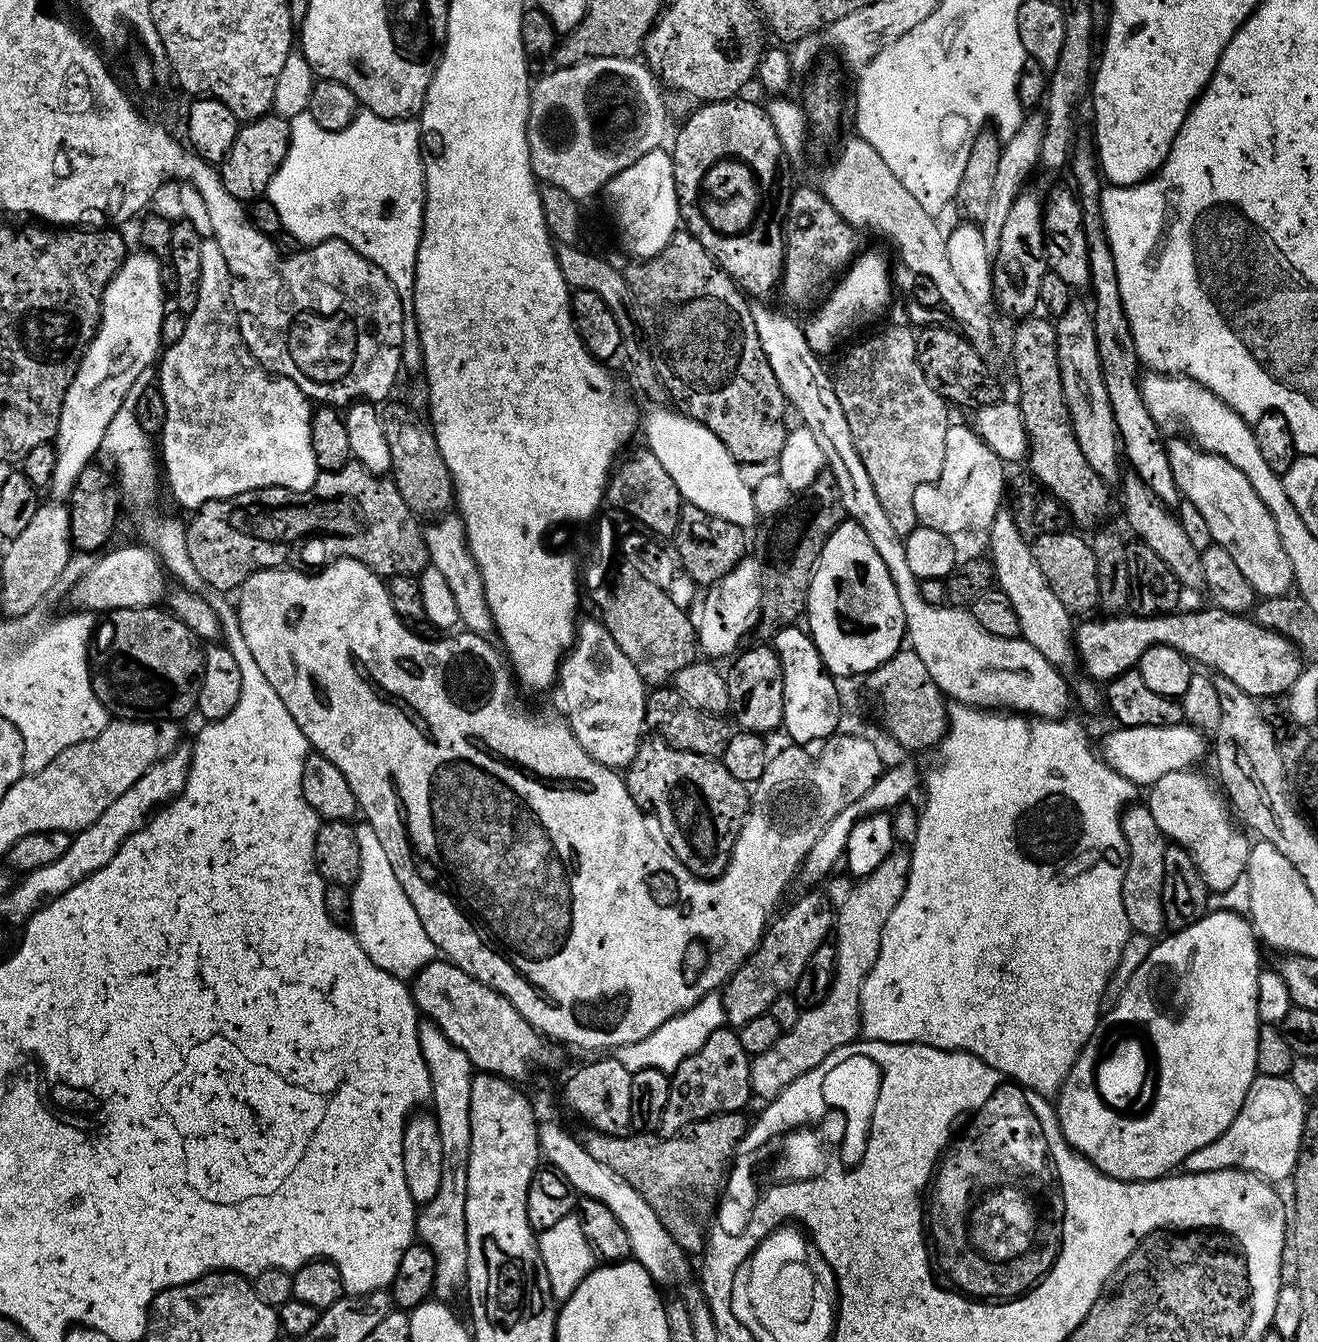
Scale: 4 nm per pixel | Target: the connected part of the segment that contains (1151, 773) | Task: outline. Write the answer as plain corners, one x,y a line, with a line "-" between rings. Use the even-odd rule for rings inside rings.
1186,723
1133,728
1116,726
1113,729
1113,732
1106,733
1104,741
1098,744
1099,751
1112,769
1137,786
1151,786
1158,782
1158,778
1162,778
1162,774
1191,769
1195,765
1192,763
1204,756
1205,733

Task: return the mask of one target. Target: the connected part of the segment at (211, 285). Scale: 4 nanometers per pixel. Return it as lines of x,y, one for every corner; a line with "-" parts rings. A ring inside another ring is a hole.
204,238
200,241
202,250
202,282
198,286
198,306
187,313
186,331
178,342
167,345
163,349
158,360
160,368
160,381
158,387
162,398
166,402
166,422
164,428
158,433
158,456
162,461
162,476
168,479
168,488
172,496
187,510
201,508
206,502
218,498
230,498
234,494
249,492
255,488
288,488
291,492
305,492
314,486
316,481
317,466
314,462
314,446
310,446
310,426
312,425
313,405
294,382
290,382
284,376
277,376
262,367
250,354
250,350
244,345
242,334
236,325
236,311
232,305
232,276
230,266
226,266
226,258
218,242
211,238

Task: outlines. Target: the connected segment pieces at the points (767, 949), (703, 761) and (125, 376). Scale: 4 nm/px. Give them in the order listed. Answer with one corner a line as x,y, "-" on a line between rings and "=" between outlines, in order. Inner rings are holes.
816,890
809,892
812,893
802,897
789,912
781,911
769,923
760,945
723,985
724,1018
733,1029
738,1030
750,1022
750,1018
758,1018
769,1011
774,998
791,993
798,978
802,978
802,970
806,970
806,962
810,962
810,954
825,943
827,936
824,935
833,931
834,904
826,897
819,896
=
655,734
641,739
640,749
634,754
632,763
626,769
628,793
634,798
638,807
650,814
655,827
666,838
669,850
676,859
686,866
693,876
715,878
726,870
728,859
732,857
732,847
740,826
750,807
749,789
738,778
730,775
730,770
716,758
683,752
667,744
662,737
=
147,250
139,251
129,251
122,266
106,286
100,307
100,325
84,352
82,362
74,374
74,382
70,382
70,390
66,390
66,398
62,402
62,414
58,418
58,430
54,441
58,459
54,461
54,478
50,485
50,492
53,492
56,495
53,497
60,502
67,501
78,482
78,474
82,474
82,470
86,470
86,466
97,459
96,452
98,456
102,449
106,426
110,426
114,414
118,414
118,410
124,405
126,394
132,391
134,382
145,375
143,372
151,364
153,367
157,363
162,352
160,331
166,305
164,280
160,277
161,261

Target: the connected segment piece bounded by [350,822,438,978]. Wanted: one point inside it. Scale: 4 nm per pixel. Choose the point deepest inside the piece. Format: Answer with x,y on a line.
383,922

